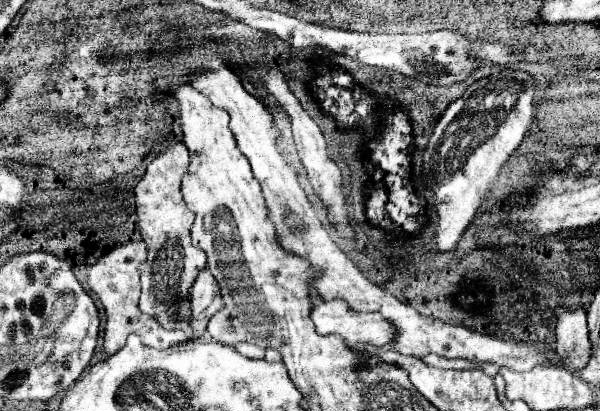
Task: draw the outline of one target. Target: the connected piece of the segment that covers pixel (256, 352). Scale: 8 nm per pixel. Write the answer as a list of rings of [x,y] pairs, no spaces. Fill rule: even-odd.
[[[238,344],[236,350],[246,356],[246,358],[252,358],[252,360],[262,360],[264,358],[264,348],[256,346],[256,344]]]

